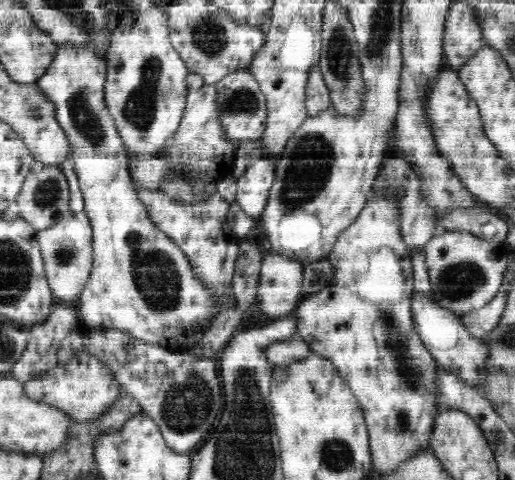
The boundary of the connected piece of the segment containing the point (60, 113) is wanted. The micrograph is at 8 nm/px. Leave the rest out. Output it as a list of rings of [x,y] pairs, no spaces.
[[[59,45],[52,64],[41,78],[36,79],[42,93],[50,101],[54,101],[56,118],[62,130],[66,131],[70,143],[70,158],[84,196],[83,211],[92,225],[93,265],[76,307],[82,326],[94,330],[118,330],[138,341],[178,354],[198,346],[225,311],[222,310],[222,303],[218,303],[220,299],[216,297],[216,293],[194,275],[194,269],[190,267],[190,261],[181,246],[176,245],[164,231],[154,225],[146,207],[137,197],[129,171],[130,158],[106,106],[106,79],[106,60],[101,54],[94,53],[91,49]]]

